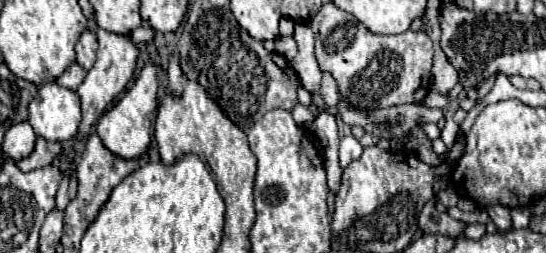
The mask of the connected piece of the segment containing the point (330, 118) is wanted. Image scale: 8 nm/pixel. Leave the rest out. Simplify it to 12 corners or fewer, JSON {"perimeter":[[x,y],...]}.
{"perimeter":[[320,111],[310,129],[324,157],[328,187],[340,189],[336,117]]}

